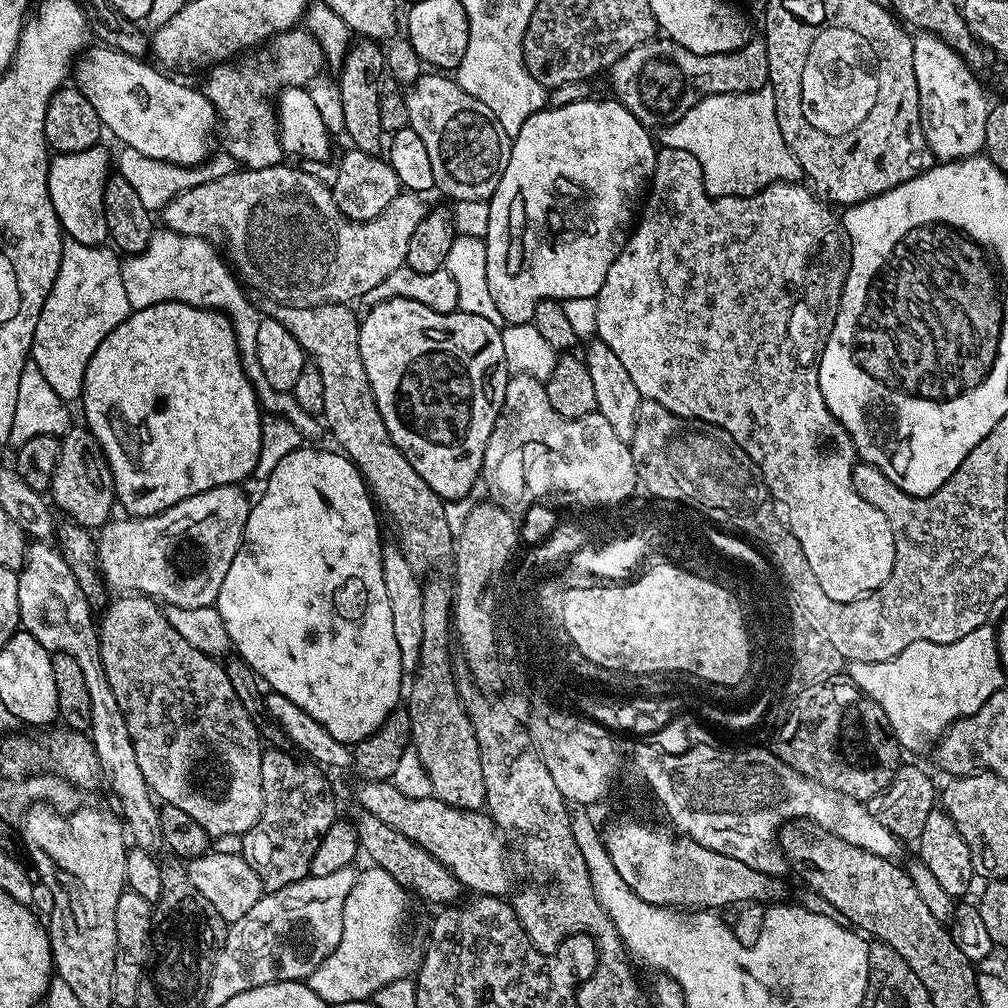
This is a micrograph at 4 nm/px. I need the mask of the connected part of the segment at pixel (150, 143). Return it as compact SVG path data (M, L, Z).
M92 46L75 61L74 84L82 94L86 94L90 106L98 110L98 118L105 129L108 128L121 141L123 147L134 147L150 158L162 162L197 165L203 163L213 151L212 135L218 132L218 117L214 106L203 91L191 88L188 84L179 84L171 80L155 63L147 64L147 59L120 52L117 48Z

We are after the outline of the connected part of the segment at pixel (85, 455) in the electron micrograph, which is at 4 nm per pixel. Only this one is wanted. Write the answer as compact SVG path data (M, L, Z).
M87 426L79 427L70 427L60 441L60 452L56 455L52 475L50 500L57 509L60 507L68 515L67 519L71 523L89 530L99 530L113 519L112 504L114 508L117 503L116 487L112 485L112 471L104 462L100 443Z

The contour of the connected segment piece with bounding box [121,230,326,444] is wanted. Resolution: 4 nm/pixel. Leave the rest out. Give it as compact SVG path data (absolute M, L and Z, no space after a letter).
M167 230L155 231L147 244L147 250L128 256L121 265L127 301L133 311L166 301L180 301L186 305L194 305L195 308L211 308L224 313L232 324L243 372L255 390L261 409L269 415L282 416L293 423L303 441L319 443L326 436L323 421L315 413L303 410L291 392L276 391L267 381L266 374L259 365L257 352L262 314L259 314L246 296L246 290L232 273L231 267L226 262L224 264L211 246L214 247L205 237L184 236Z

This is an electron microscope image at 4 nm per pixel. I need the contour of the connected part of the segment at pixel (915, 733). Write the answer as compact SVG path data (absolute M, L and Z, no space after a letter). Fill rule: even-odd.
M985 626L978 630L970 630L966 638L958 638L958 642L939 644L938 642L914 642L902 650L894 658L886 662L851 662L847 665L847 679L851 680L864 695L886 714L896 734L896 741L901 749L916 752L926 740L935 741L944 735L949 724L964 716L972 716L986 701L1005 687L1006 670L1000 664L1000 655L996 645L996 633L991 627Z

